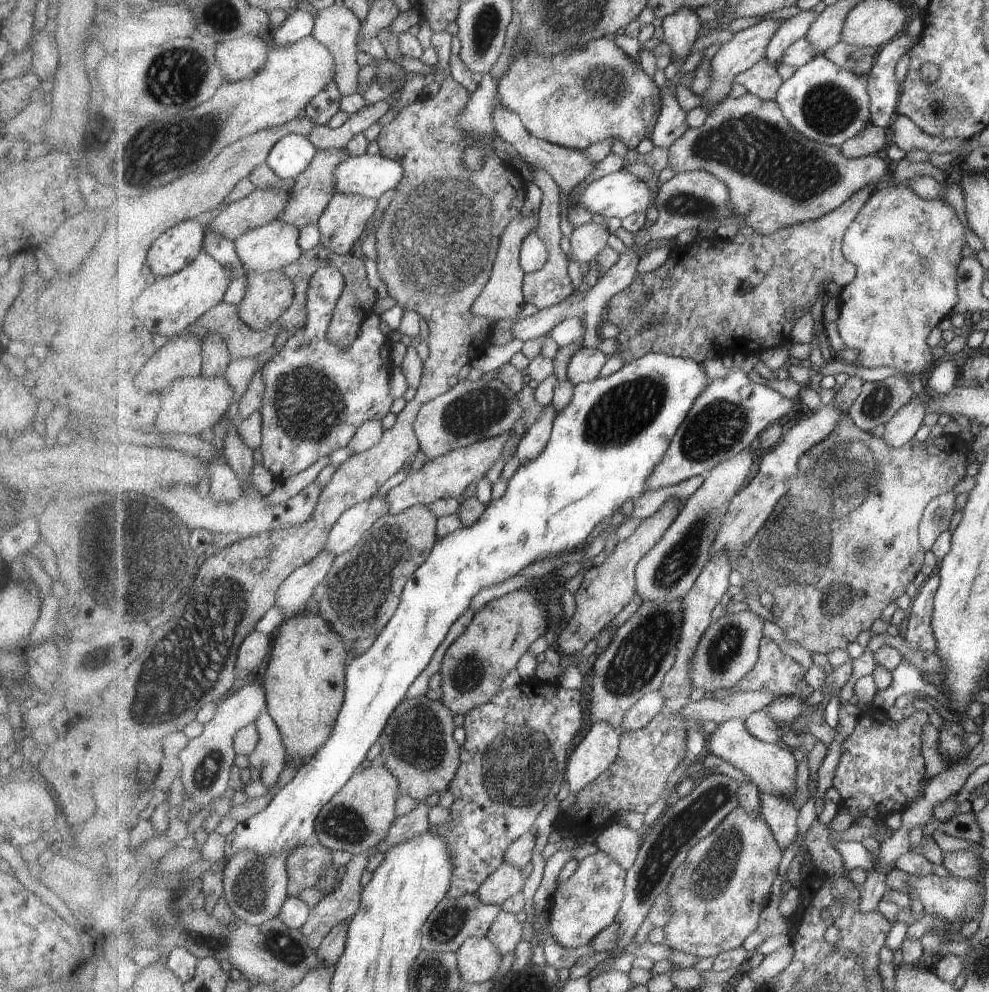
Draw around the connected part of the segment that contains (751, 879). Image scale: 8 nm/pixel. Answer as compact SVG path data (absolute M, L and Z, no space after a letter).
M739 804L710 836L701 840L689 852L687 860L681 864L668 885L666 892L672 918L664 927L665 944L678 952L688 953L699 959L712 957L714 960L723 952L742 946L760 926L763 910L768 906L772 896L773 882L779 874L783 852L770 824L762 814L754 817Z

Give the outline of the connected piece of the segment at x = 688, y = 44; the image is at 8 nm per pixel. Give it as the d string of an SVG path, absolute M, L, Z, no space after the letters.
M690 7L683 8L679 13L663 20L663 42L671 46L671 63L685 61L694 54L695 42L703 30L702 24L696 10Z

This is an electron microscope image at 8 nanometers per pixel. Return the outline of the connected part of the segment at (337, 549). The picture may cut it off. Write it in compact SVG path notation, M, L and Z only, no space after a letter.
M386 495L369 498L352 506L333 525L326 550L335 556L351 550L365 536L365 532L373 528L373 524L390 513L390 508Z

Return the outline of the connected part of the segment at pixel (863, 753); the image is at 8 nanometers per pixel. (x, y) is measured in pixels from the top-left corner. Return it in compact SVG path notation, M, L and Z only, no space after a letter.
M877 708L867 710L858 718L853 733L842 744L841 758L833 778L833 787L839 790L843 798L841 806L847 806L853 822L869 815L883 823L890 813L905 812L915 802L919 791L923 794L921 784L925 780L925 758L921 754L921 732L927 723L927 712L916 710L904 722L896 722L887 711Z

